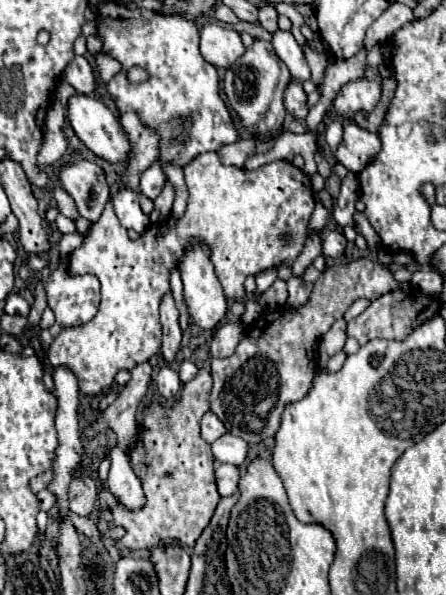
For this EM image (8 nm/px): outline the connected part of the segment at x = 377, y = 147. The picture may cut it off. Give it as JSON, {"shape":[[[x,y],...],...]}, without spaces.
{"shape":[[[355,122],[343,124],[343,140],[337,148],[335,158],[353,174],[359,174],[365,166],[375,162],[381,152],[381,140],[377,134],[365,132]]]}

